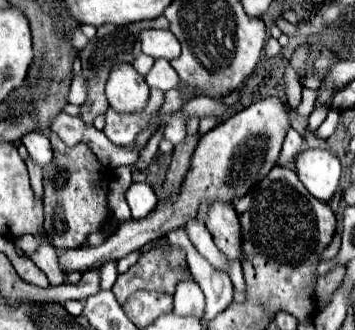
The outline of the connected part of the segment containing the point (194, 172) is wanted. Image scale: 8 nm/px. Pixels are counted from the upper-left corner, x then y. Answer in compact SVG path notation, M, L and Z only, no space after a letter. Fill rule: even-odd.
M265 97L243 111L235 113L209 133L205 133L199 139L199 145L191 157L191 167L185 175L185 181L181 185L181 195L175 203L159 203L155 213L151 213L145 219L131 219L119 225L115 233L109 235L109 239L97 247L81 247L81 249L65 249L59 255L59 267L69 271L85 273L89 269L99 269L107 261L119 261L125 255L139 251L143 245L165 237L169 231L183 227L191 217L197 215L201 201L225 201L231 203L235 197L243 197L253 185L257 185L277 163L277 157L281 153L281 145L285 139L285 133L291 127L289 119L289 107L279 97Z

